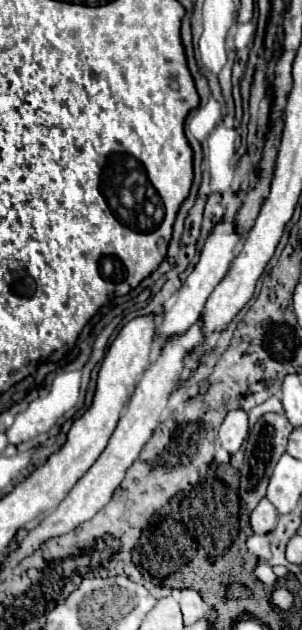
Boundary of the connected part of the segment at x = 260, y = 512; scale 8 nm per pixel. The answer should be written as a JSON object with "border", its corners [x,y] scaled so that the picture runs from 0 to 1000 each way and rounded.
{"border":[[[874,790],[874,794],[841,806],[841,813],[828,816],[828,835],[834,835],[834,844],[841,844],[841,848],[881,848],[881,844],[901,844],[901,841],[914,838],[914,825],[921,825],[914,806]]]}

